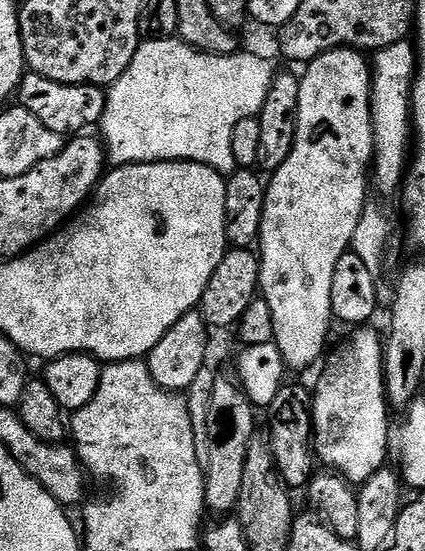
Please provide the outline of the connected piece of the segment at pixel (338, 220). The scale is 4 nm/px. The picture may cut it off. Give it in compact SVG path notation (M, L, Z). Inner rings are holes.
M350 48L341 50L330 50L321 56L317 56L313 61L306 63L302 71L299 83L301 84L301 100L297 104L297 136L293 144L293 152L289 152L289 160L277 168L266 183L267 195L265 196L265 212L261 220L261 232L257 243L257 253L259 256L259 289L261 296L269 304L269 309L273 311L273 336L274 344L281 352L283 362L288 371L307 370L319 357L324 357L327 346L327 333L331 330L333 315L331 312L331 301L333 300L333 271L337 269L337 260L348 253L351 249L353 232L357 232L357 220L361 220L363 215L363 205L367 203L369 193L369 175L375 157L375 145L373 144L373 120L371 119L371 71L372 63L366 53Z

